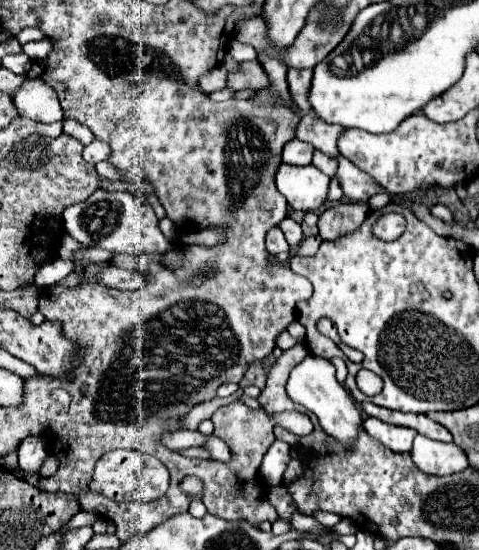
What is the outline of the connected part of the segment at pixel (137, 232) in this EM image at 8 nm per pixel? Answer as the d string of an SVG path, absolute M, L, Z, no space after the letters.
M98 189L86 201L70 205L62 215L64 229L68 225L68 233L88 247L104 247L112 253L142 253L142 251L168 251L172 243L162 235L158 227L158 217L144 195L130 191L106 191Z

